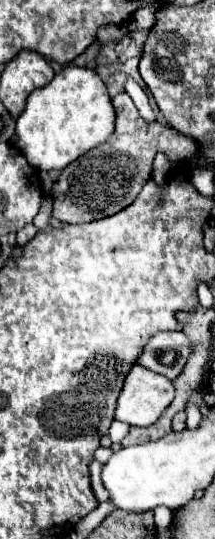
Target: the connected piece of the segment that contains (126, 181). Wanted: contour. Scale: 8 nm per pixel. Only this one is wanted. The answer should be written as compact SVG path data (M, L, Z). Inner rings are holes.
M126 91L118 93L112 105L116 109L116 131L112 137L90 149L78 161L66 165L52 185L52 217L62 223L88 223L122 211L138 197L144 183L150 179L152 161L158 151L166 153L172 161L186 161L198 149L192 137L160 123L146 123Z

